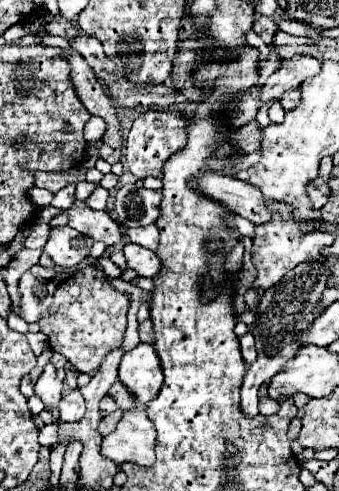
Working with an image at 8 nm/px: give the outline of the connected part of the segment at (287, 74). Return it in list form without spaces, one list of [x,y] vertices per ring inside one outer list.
[[[293,56],[291,60],[283,60],[279,70],[275,70],[259,90],[261,106],[271,100],[281,100],[287,90],[299,88],[305,78],[313,78],[319,70],[321,64],[313,56]]]

